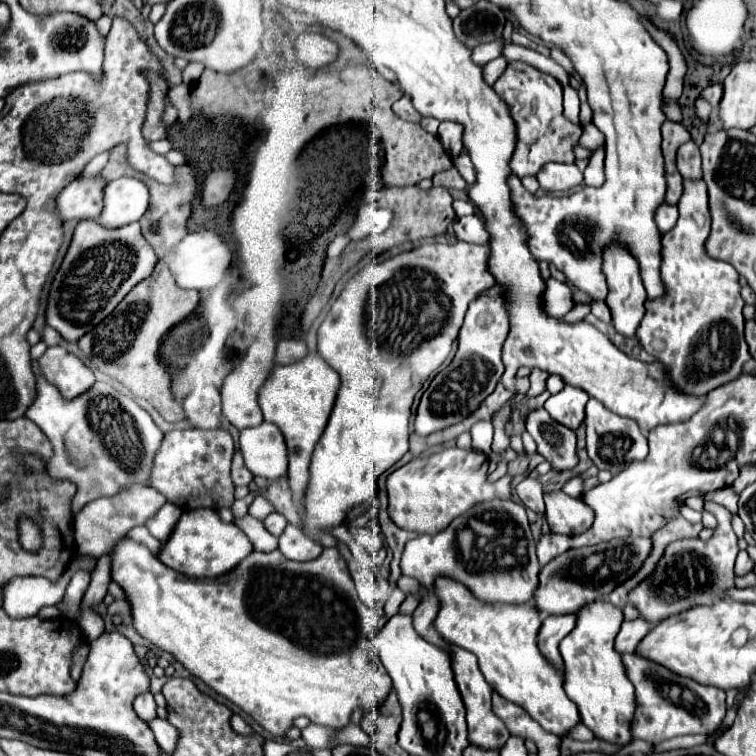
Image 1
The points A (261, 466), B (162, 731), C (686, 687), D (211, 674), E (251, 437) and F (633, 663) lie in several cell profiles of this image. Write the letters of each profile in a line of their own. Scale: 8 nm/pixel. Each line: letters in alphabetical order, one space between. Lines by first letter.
A E
B
C F
D

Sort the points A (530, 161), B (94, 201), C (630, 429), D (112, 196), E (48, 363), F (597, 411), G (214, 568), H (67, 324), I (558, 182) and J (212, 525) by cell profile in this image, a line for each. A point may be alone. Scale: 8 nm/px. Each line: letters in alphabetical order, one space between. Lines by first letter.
A
B
C F
D
E
G J
H
I

